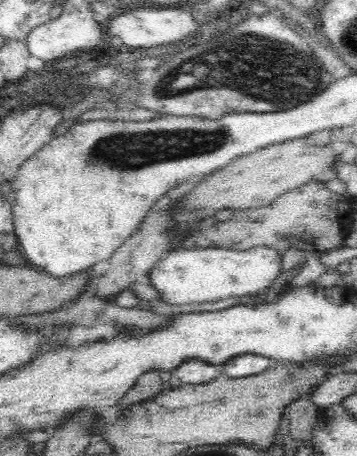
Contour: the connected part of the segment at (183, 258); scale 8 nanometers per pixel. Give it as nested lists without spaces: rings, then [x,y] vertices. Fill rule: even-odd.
[[[180,247],[167,252],[148,273],[150,284],[169,305],[211,303],[227,297],[263,294],[281,271],[281,259],[273,247],[235,251],[224,247]]]

